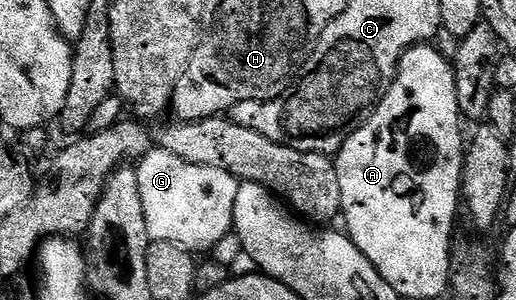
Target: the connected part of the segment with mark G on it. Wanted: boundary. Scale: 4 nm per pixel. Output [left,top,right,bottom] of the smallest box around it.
[136,149,239,253]

